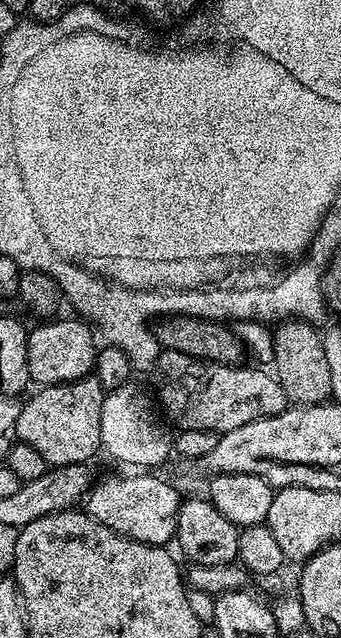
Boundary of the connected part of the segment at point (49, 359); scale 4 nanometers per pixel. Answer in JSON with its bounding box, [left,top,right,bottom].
[26,317,98,384]

